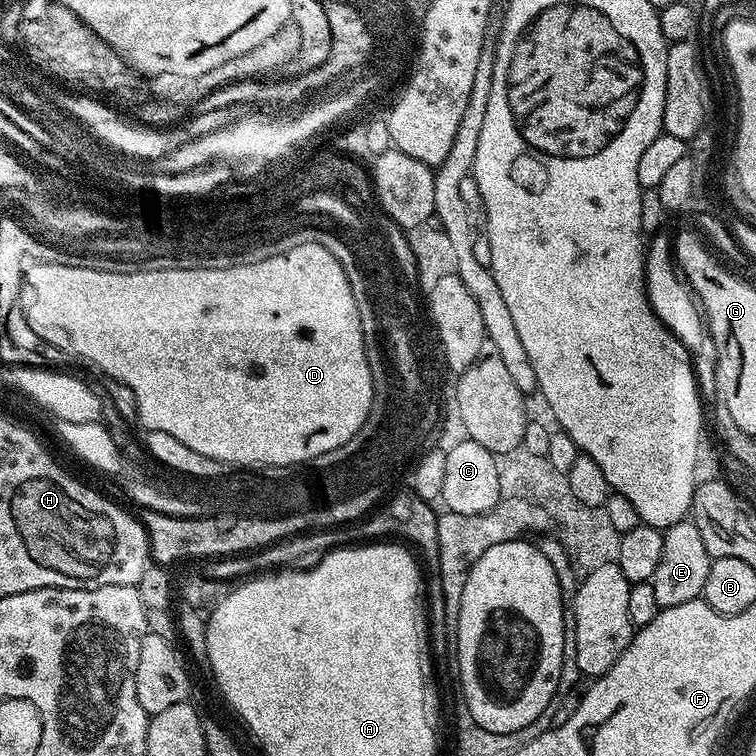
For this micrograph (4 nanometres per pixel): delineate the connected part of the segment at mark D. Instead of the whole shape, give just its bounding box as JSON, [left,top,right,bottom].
[26,242,372,466]

